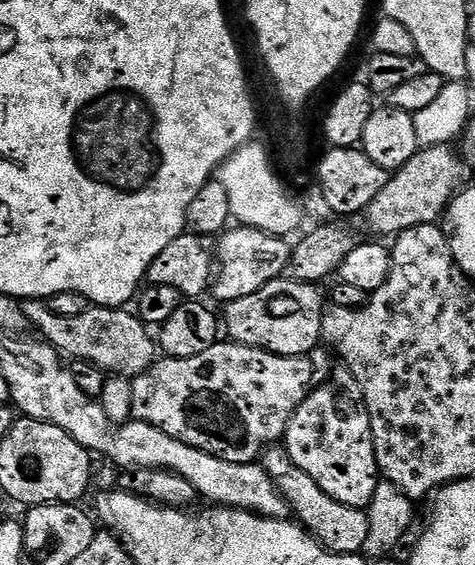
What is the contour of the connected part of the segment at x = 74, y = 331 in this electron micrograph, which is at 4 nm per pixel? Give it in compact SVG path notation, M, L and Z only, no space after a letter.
M25 299L22 306L29 328L33 332L40 331L36 333L43 342L60 352L61 356L72 361L86 361L108 375L121 375L133 380L150 370L158 358L158 343L153 332L131 310L90 305L78 313L78 317L62 317L51 311L43 299Z

